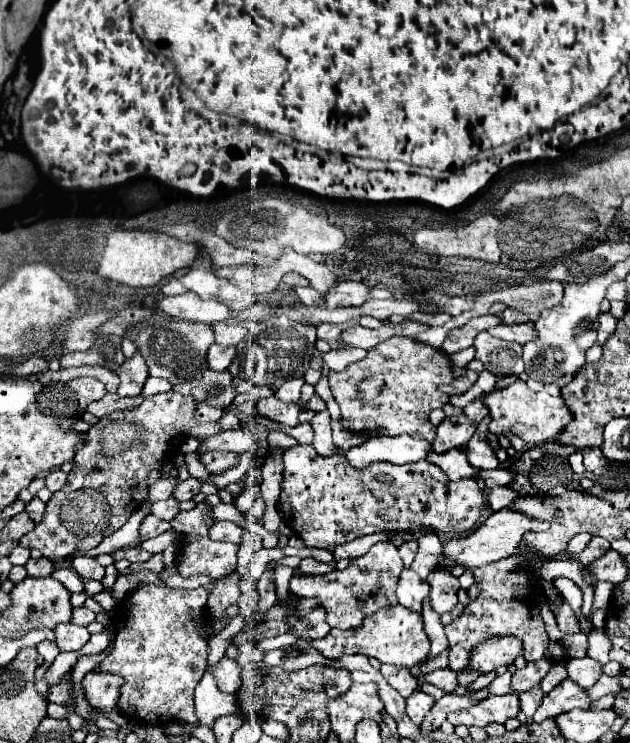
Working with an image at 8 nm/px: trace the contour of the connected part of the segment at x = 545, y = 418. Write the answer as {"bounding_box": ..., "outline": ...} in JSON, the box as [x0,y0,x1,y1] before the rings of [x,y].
{"bounding_box":[484,381,572,445],"outline":[[[516,381],[504,389],[492,389],[484,395],[484,405],[490,411],[490,433],[504,435],[504,431],[512,431],[528,445],[542,445],[548,441],[556,441],[556,435],[568,425],[572,419],[570,409],[564,405],[562,397],[552,397],[546,391],[534,393],[528,389],[524,381]]]}

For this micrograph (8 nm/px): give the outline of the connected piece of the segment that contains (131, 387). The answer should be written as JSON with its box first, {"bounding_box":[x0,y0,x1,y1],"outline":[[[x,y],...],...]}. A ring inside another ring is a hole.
{"bounding_box":[118,351,148,397],"outline":[[[136,351],[136,355],[132,359],[126,359],[122,363],[122,367],[118,369],[118,377],[120,377],[120,385],[118,385],[118,395],[120,397],[140,395],[142,387],[148,379],[144,357]]]}

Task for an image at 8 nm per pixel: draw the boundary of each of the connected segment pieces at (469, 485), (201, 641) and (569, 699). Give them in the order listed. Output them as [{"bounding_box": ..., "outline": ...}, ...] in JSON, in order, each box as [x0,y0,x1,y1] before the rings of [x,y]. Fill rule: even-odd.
[{"bounding_box":[278,445,486,551],"outline":[[[298,445],[284,453],[284,473],[282,473],[282,493],[278,499],[278,511],[282,513],[284,521],[292,527],[292,531],[308,545],[332,551],[336,545],[352,541],[362,535],[378,533],[378,531],[410,531],[414,527],[432,527],[436,533],[446,535],[462,535],[470,531],[486,503],[484,491],[480,491],[476,479],[460,479],[450,481],[446,473],[420,459],[408,465],[390,465],[390,463],[374,463],[364,471],[358,471],[348,465],[342,453],[332,457],[320,457],[312,445]]]},{"bounding_box":[96,583,208,725],"outline":[[[142,583],[126,601],[122,601],[120,605],[120,623],[118,623],[118,631],[116,631],[116,639],[114,639],[114,647],[112,651],[96,665],[96,671],[104,671],[104,673],[114,673],[114,675],[120,675],[124,679],[122,687],[120,687],[120,699],[118,699],[118,709],[130,717],[130,719],[142,719],[144,723],[148,725],[162,725],[162,723],[168,723],[168,721],[180,721],[180,723],[190,723],[190,725],[196,725],[198,723],[198,717],[196,717],[196,711],[194,711],[194,687],[198,685],[198,681],[202,679],[204,671],[206,671],[206,665],[208,665],[208,635],[204,631],[204,627],[208,625],[208,607],[206,607],[206,601],[208,601],[208,589],[206,587],[198,587],[198,589],[170,589],[166,585],[154,585],[154,583]]]},{"bounding_box":[532,677,592,723],"outline":[[[566,677],[548,695],[544,695],[542,705],[536,709],[532,719],[536,723],[540,723],[548,717],[558,717],[560,713],[566,713],[574,707],[588,709],[588,707],[592,707],[592,699],[588,697],[588,693],[578,683],[574,683],[570,677]]]}]

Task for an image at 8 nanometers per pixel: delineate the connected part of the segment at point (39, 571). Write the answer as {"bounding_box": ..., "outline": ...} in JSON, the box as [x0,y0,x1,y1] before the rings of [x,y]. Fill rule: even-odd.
{"bounding_box":[24,557,54,577],"outline":[[[42,557],[42,559],[30,559],[24,567],[30,577],[48,577],[54,569],[54,563],[48,561],[46,557]]]}

